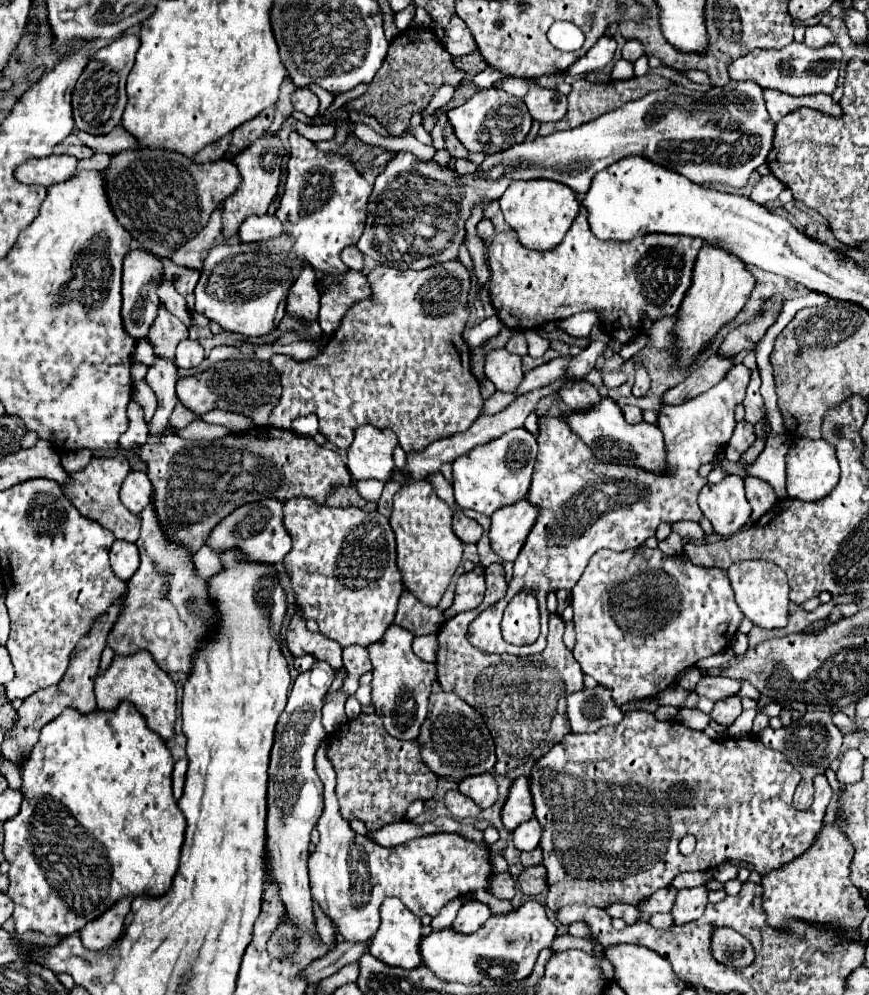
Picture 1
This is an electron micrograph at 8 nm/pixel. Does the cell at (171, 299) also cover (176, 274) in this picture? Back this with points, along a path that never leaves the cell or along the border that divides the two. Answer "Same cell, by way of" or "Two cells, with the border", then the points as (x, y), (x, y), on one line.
Two cells, with the border (164, 279), (172, 282), (174, 288), (186, 299), (190, 312), (193, 315)

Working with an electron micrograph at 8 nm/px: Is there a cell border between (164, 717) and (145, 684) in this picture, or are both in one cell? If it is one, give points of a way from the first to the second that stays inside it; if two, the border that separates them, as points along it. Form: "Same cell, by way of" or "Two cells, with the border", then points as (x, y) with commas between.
Same cell, by way of (153, 717), (141, 692)

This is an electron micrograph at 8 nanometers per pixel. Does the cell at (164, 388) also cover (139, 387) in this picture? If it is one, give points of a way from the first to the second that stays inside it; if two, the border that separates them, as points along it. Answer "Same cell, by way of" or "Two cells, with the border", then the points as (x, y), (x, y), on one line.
Two cells, with the border (145, 380), (146, 384), (150, 386), (150, 388), (156, 393), (158, 399), (158, 409), (156, 410), (156, 413), (153, 415), (152, 422), (148, 424)

